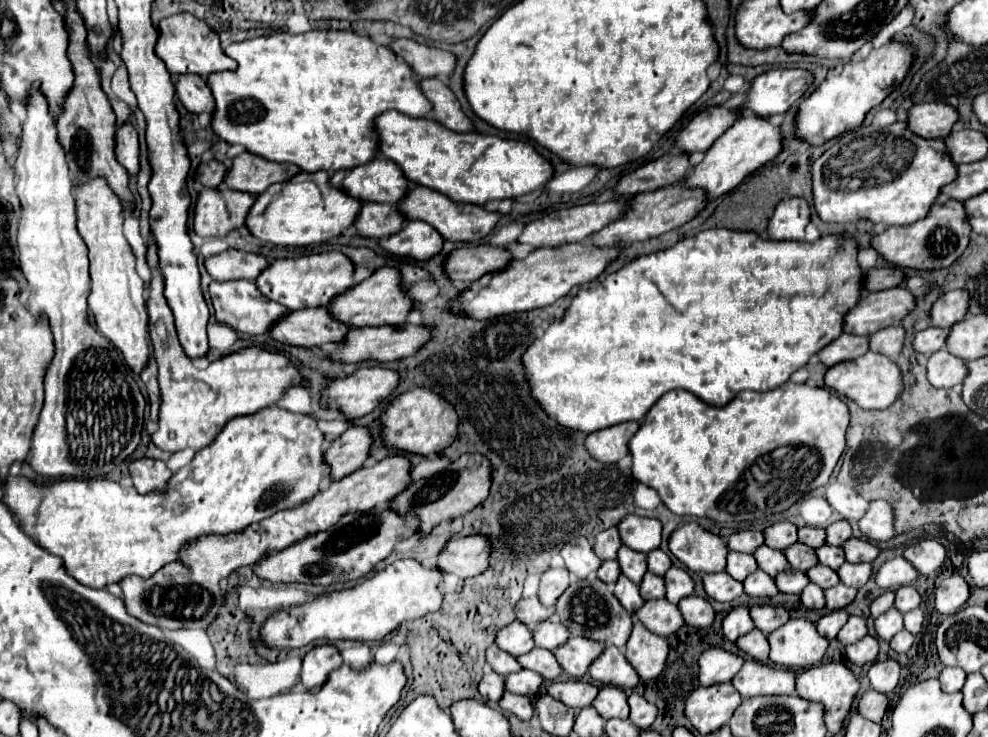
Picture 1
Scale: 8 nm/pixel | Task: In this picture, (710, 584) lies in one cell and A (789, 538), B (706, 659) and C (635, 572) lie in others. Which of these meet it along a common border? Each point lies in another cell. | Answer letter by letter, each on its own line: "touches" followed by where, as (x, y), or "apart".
A: apart
B: apart
C: apart

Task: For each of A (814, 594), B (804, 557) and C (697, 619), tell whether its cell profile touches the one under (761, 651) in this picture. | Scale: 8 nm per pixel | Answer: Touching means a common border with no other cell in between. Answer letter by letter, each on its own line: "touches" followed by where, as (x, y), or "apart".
A: apart
B: apart
C: apart

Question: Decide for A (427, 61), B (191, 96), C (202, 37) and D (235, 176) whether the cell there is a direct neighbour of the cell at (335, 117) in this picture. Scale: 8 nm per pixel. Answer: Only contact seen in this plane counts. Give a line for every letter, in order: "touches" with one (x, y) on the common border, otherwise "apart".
A: touches (406, 61)
B: touches (212, 96)
C: touches (226, 70)
D: touches (273, 161)

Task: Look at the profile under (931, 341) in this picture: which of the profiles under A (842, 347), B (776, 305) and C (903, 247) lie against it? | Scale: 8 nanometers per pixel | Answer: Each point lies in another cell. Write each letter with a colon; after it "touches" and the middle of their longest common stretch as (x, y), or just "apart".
A: apart
B: apart
C: apart

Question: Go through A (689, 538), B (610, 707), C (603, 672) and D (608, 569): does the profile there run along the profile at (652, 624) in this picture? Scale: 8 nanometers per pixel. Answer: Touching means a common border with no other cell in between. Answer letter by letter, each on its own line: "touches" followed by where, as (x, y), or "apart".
A: apart
B: apart
C: apart
D: apart

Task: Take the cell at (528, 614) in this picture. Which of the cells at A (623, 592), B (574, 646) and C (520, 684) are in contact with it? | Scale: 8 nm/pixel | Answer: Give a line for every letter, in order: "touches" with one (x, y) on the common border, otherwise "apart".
A: apart
B: apart
C: apart

